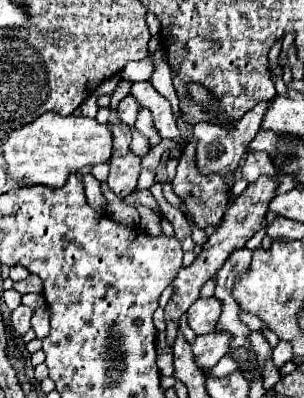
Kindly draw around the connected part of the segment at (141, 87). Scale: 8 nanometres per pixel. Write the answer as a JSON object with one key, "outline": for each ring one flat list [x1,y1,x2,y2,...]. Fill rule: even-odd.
{"outline":[[132,82,130,84,130,96,144,108,148,108,154,116,154,124,160,132,162,138,174,140,178,144,182,144,182,136,176,128,174,122,174,114,172,114,172,106,170,102,152,86,152,82]]}

